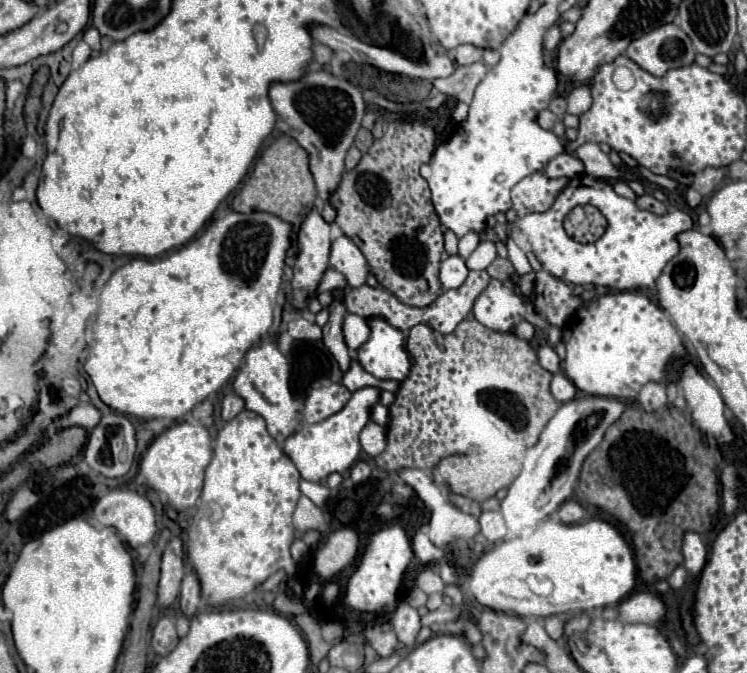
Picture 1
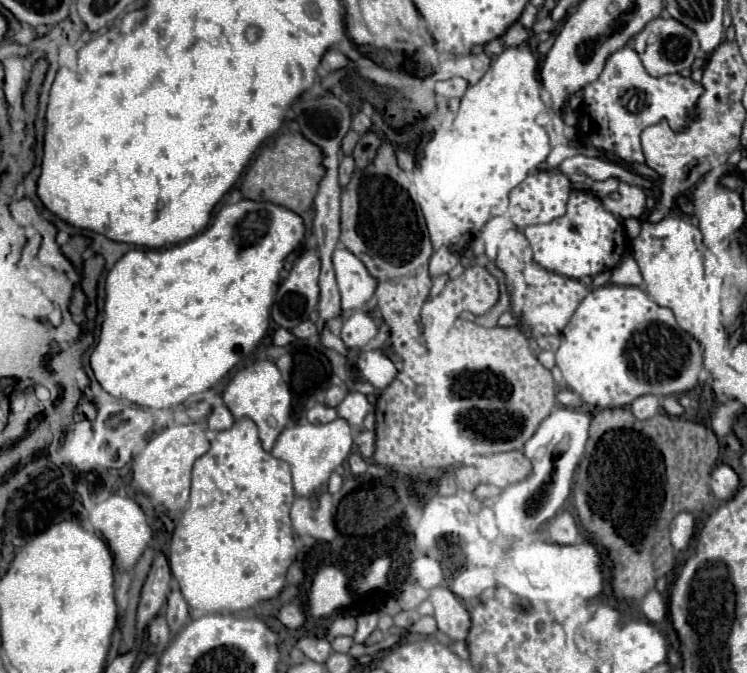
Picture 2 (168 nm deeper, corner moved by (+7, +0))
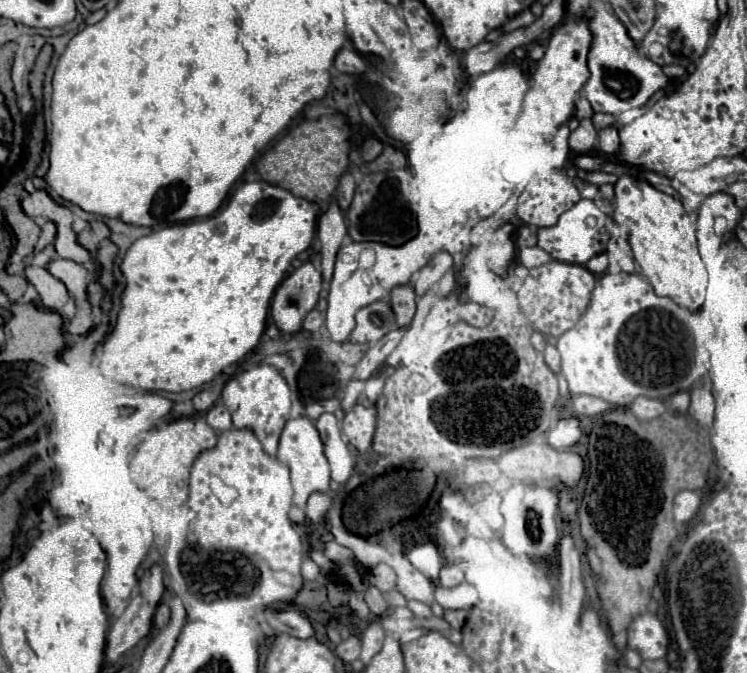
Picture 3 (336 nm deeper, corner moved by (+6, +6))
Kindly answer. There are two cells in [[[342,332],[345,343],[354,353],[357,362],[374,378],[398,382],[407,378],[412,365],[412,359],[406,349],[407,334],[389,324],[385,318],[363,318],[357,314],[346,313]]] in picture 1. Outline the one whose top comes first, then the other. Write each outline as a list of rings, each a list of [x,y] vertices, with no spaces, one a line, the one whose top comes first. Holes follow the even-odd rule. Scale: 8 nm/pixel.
[[[346,313],[342,332],[348,349],[355,353],[369,339],[370,329],[366,318],[357,314]]]
[[[366,318],[366,320],[370,329],[369,339],[355,351],[357,362],[374,378],[402,382],[409,375],[412,365],[412,359],[406,349],[407,334],[389,324],[385,318]]]

